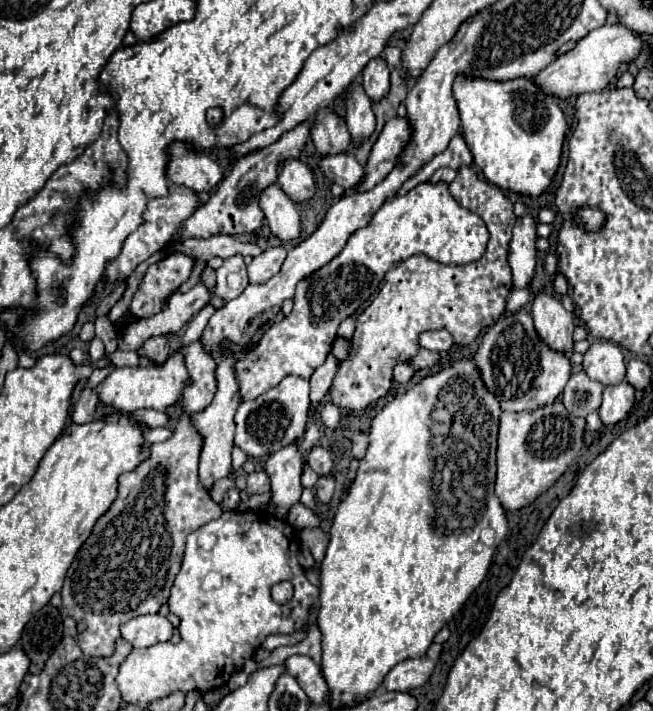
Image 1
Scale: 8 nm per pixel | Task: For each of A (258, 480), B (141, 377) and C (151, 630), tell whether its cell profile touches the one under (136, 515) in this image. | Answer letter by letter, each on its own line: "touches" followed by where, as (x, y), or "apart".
A: apart
B: touches (187, 375)
C: touches (131, 619)

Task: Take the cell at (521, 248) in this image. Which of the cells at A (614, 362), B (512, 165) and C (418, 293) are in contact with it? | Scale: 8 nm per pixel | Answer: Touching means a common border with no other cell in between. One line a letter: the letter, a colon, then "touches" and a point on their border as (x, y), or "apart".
A: apart
B: apart
C: touches (508, 253)

